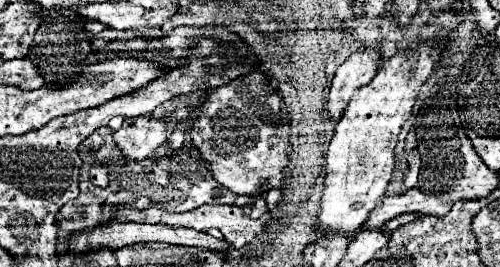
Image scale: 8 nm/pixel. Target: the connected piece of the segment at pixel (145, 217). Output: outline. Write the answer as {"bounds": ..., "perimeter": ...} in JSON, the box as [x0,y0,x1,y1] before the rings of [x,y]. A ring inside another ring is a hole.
{"bounds":[113,204,271,248],"perimeter":[[[205,204],[205,206],[199,206],[195,210],[189,210],[189,212],[165,212],[165,210],[121,210],[119,214],[115,214],[113,220],[119,220],[119,222],[149,222],[149,224],[169,224],[169,226],[185,226],[185,228],[193,228],[193,230],[199,230],[199,232],[205,232],[207,228],[217,228],[223,232],[225,240],[233,246],[233,248],[245,248],[247,244],[253,244],[255,236],[261,234],[269,222],[271,214],[265,214],[263,218],[259,220],[251,220],[247,216],[241,214],[241,210],[237,206],[229,206],[229,204]]]}

